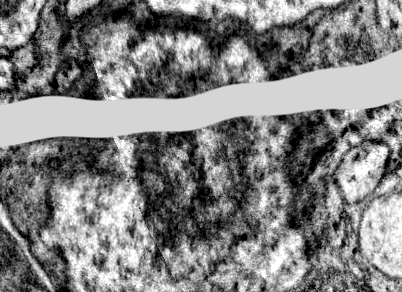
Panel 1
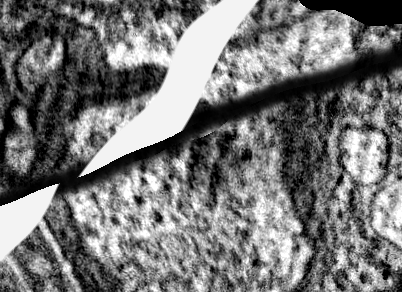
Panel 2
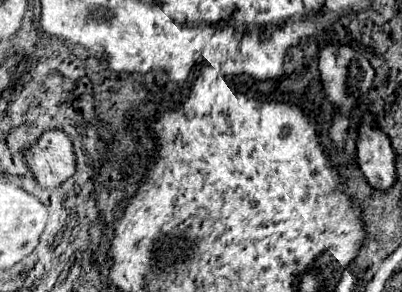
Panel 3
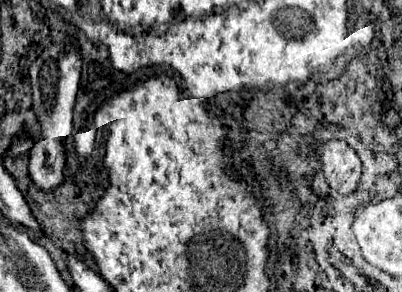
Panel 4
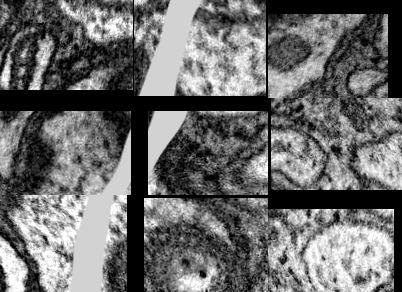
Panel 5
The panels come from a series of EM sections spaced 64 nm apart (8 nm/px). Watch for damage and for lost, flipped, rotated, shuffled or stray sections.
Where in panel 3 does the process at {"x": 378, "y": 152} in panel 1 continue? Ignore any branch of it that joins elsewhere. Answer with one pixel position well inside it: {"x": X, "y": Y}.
{"x": 54, "y": 158}

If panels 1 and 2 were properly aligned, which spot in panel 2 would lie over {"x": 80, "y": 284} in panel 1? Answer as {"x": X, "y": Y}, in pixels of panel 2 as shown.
{"x": 79, "y": 226}

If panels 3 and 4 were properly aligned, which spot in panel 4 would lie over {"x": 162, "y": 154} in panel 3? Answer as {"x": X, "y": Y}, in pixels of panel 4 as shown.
{"x": 244, "y": 157}

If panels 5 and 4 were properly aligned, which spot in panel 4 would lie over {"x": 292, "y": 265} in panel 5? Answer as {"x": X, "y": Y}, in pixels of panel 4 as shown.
{"x": 336, "y": 243}

